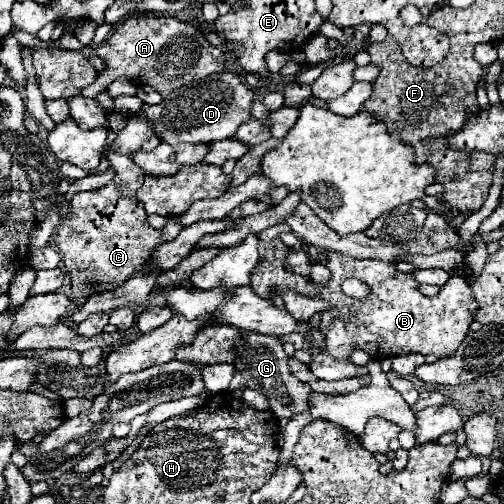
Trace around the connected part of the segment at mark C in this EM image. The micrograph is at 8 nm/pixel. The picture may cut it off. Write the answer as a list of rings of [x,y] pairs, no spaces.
[[[112,152],[110,168],[114,170],[114,178],[104,188],[96,192],[78,192],[70,200],[68,214],[60,220],[54,236],[56,250],[72,280],[72,298],[78,302],[124,284],[140,270],[158,244],[174,240],[182,230],[180,224],[176,224],[178,218],[172,218],[172,224],[164,226],[164,230],[156,230],[148,224],[144,204],[136,198],[144,174],[132,164],[132,158]]]

